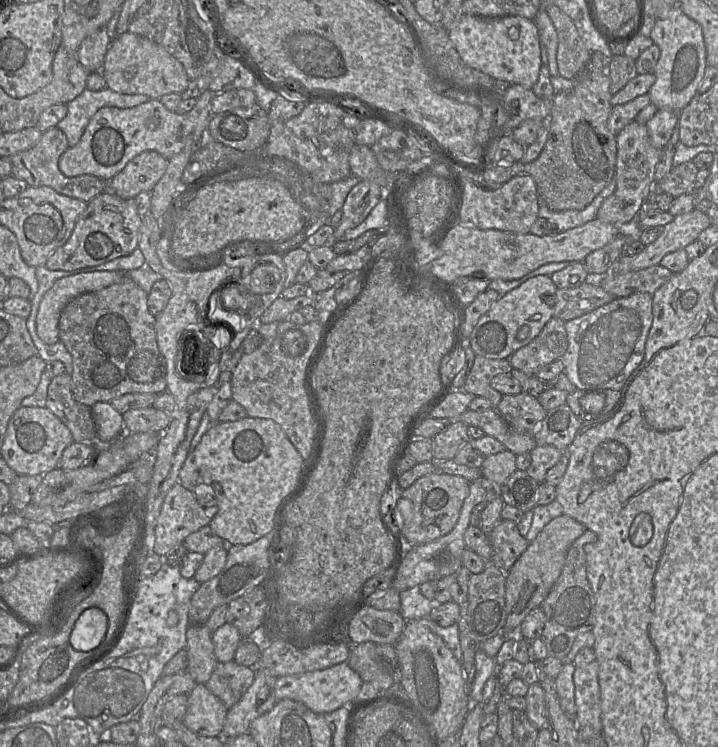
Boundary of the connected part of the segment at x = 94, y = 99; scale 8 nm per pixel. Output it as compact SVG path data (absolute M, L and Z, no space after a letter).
M105 87L98 91L85 88L71 102L67 103L67 115L57 124L66 136L69 147L78 144L86 126L95 113L103 107L132 108L150 98L142 94L119 94Z

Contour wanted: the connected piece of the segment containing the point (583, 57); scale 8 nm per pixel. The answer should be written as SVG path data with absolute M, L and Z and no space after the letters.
M548 6L547 12L558 36L557 65L563 78L578 77L591 58L571 18L557 6Z

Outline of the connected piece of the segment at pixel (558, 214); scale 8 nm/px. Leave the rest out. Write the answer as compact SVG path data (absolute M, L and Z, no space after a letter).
M615 175L607 186L581 210L552 211L539 198L538 216L551 223L550 234L565 231L567 229L582 225L597 217L597 212L603 201L611 196L616 188Z

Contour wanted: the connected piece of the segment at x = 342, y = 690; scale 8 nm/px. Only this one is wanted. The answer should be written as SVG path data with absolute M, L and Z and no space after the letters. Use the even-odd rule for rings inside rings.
M341 662L322 670L281 676L277 678L274 685L274 695L276 702L291 699L301 702L314 713L326 714L342 706L347 706L349 709L350 703L359 693L361 684L362 680L359 675L347 662Z

